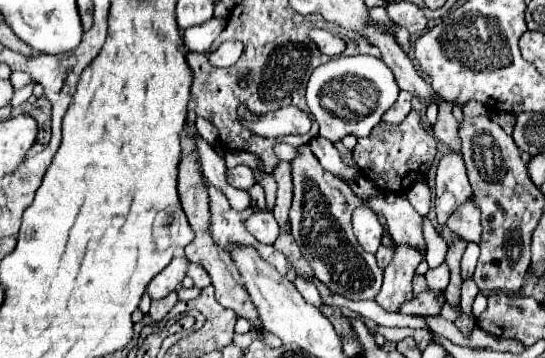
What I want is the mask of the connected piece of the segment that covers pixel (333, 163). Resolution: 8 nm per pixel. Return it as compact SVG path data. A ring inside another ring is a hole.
M316 136L316 138L310 142L310 150L312 150L312 154L318 158L318 162L322 164L324 170L328 170L328 172L332 172L332 174L340 174L340 176L344 176L344 178L354 178L354 176L358 174L358 170L348 168L348 166L342 162L338 150L334 148L334 144L332 144L330 140L326 140L326 138L322 138L322 136Z

